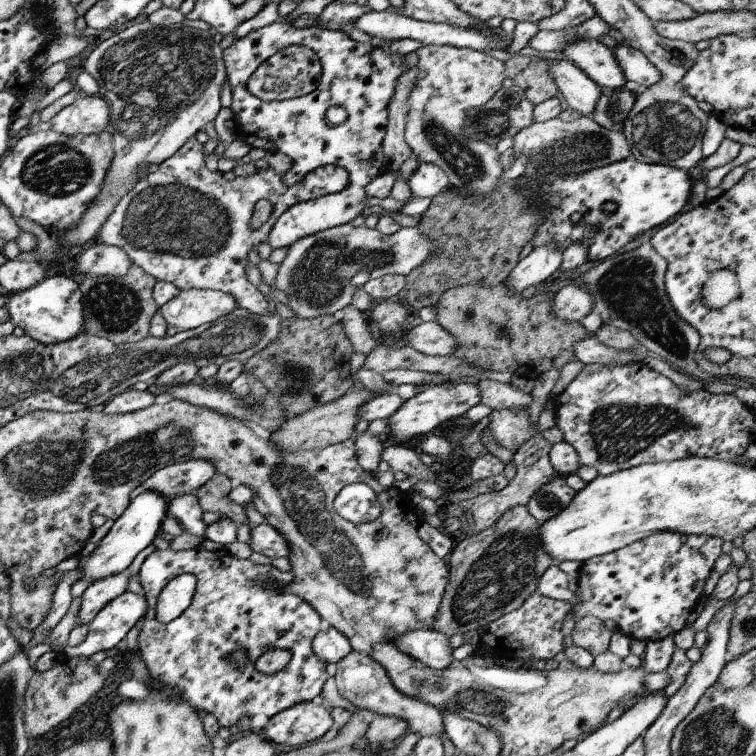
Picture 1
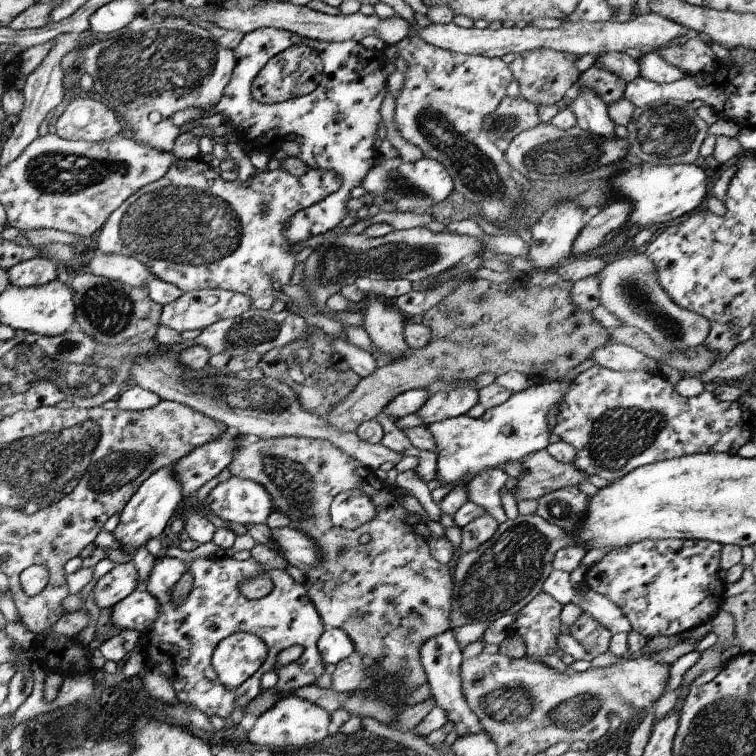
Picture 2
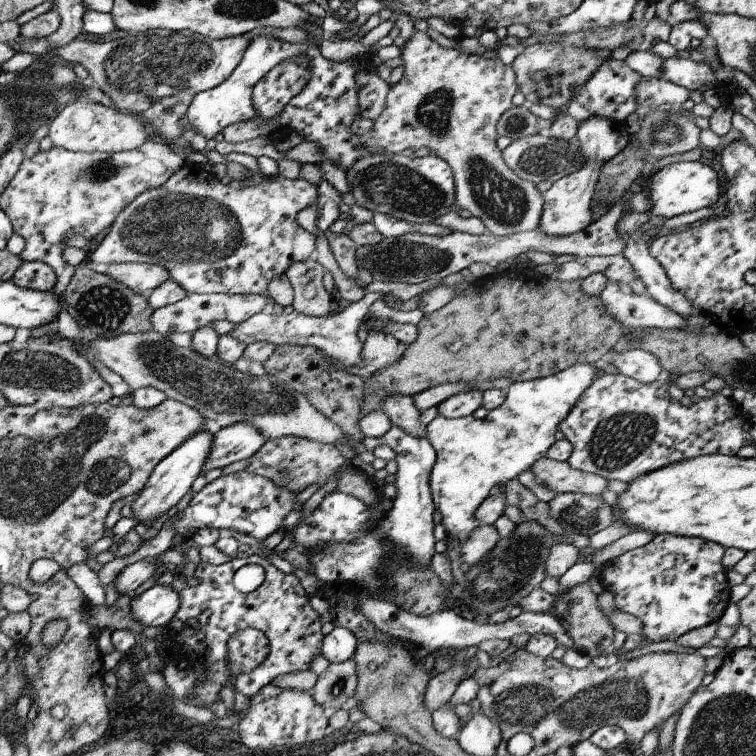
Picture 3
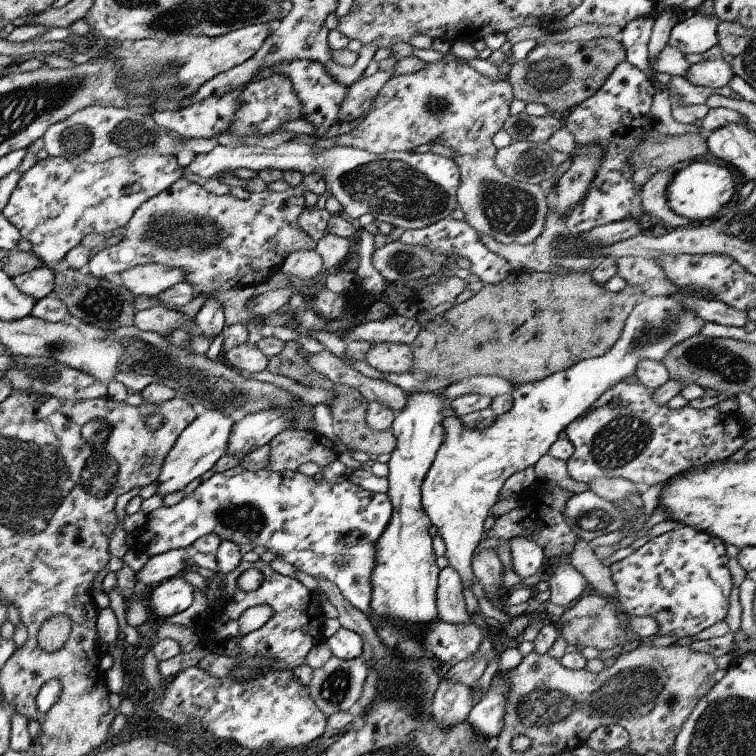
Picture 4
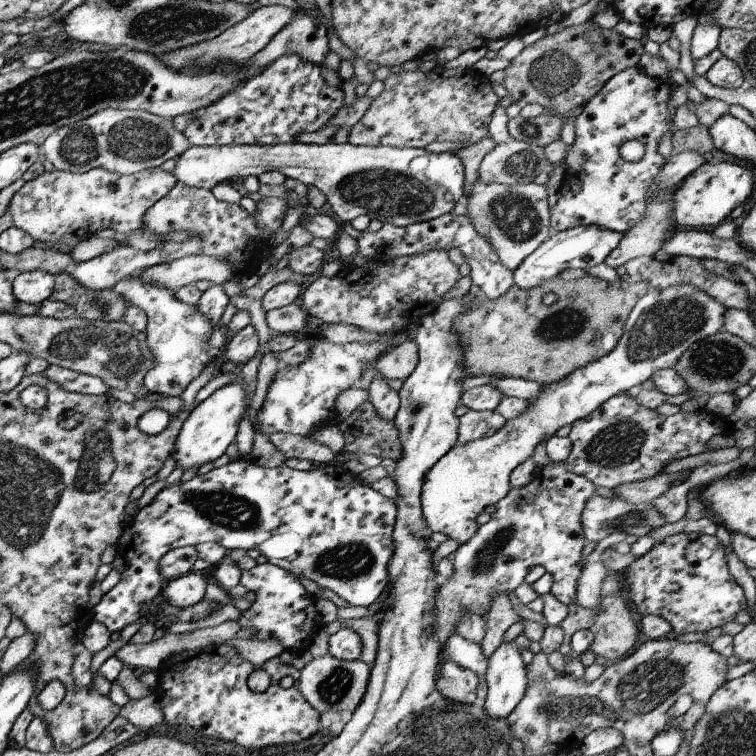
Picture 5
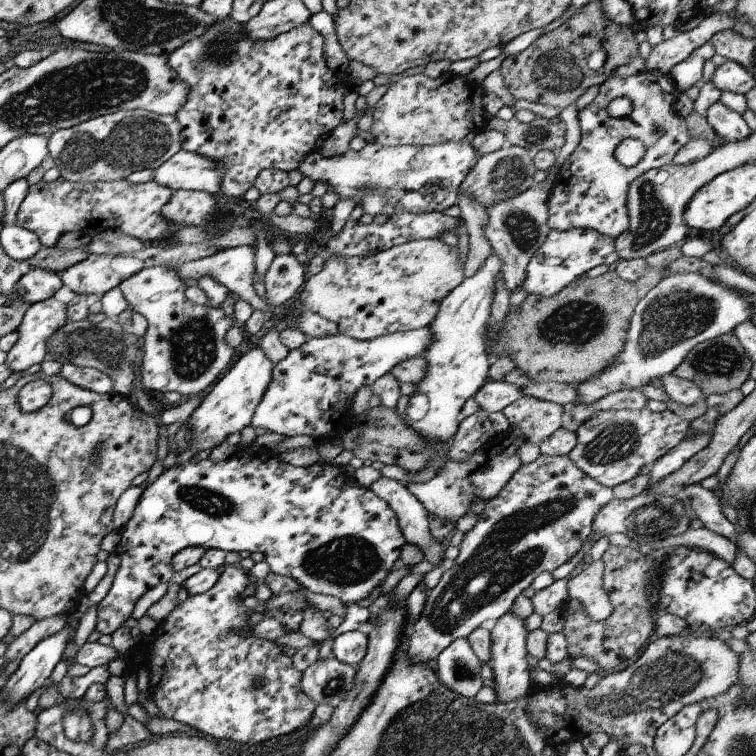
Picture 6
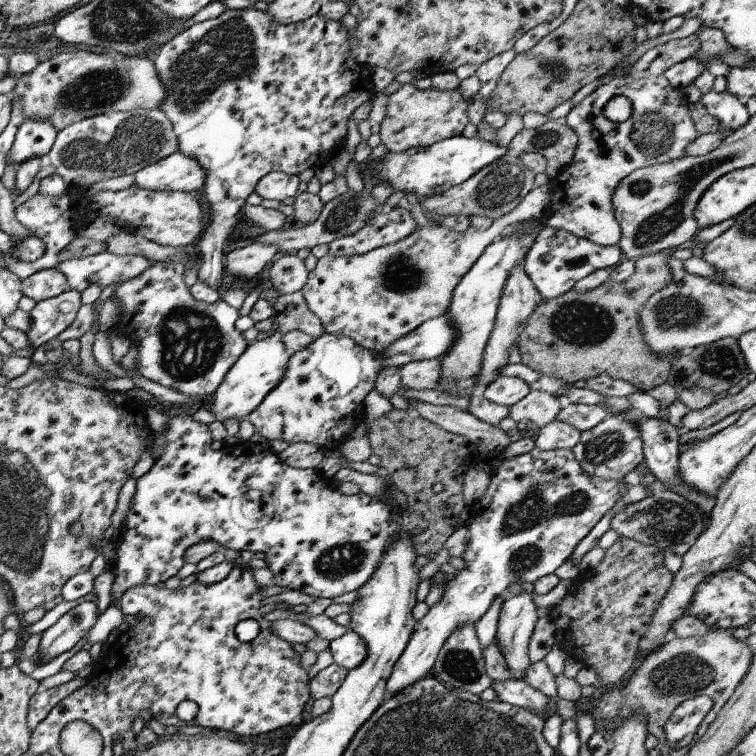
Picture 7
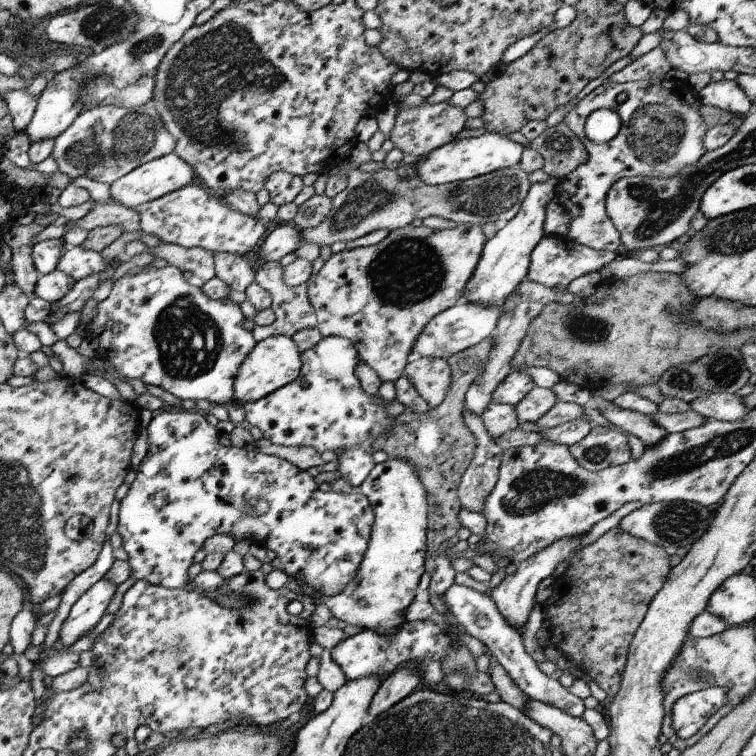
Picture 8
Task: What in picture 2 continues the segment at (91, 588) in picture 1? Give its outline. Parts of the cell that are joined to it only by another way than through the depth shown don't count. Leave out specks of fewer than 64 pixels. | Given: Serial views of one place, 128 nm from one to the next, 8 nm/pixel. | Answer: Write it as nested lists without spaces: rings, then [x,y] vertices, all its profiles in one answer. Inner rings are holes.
[[[131,560],[113,565],[107,573],[96,580],[92,588],[93,600],[97,608],[104,610],[123,600],[134,590],[136,576]]]

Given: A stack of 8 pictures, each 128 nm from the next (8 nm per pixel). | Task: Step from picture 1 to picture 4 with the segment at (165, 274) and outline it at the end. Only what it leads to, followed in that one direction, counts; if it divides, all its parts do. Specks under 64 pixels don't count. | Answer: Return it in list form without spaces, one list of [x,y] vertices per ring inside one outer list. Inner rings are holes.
[[[180,177],[132,213],[125,228],[120,230],[123,240],[97,252],[86,263],[87,273],[104,279],[107,274],[121,274],[135,266],[158,263],[187,273],[196,296],[216,288],[229,290],[257,285],[279,271],[290,253],[315,249],[315,242],[297,224],[302,210],[304,199],[298,186],[289,186],[281,193],[251,192],[247,200],[238,200],[231,194],[214,196]]]

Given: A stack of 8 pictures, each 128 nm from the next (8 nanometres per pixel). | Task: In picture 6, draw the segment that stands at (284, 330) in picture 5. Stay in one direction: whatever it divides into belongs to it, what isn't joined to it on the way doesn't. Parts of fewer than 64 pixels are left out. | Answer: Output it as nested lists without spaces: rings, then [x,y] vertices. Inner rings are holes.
[[[249,245],[231,247],[225,250],[217,251],[215,254],[209,255],[207,257],[201,257],[199,260],[191,260],[191,262],[185,262],[179,264],[179,266],[173,266],[173,270],[177,272],[179,280],[184,282],[185,279],[199,280],[202,276],[211,276],[215,282],[223,284],[227,288],[229,294],[237,294],[239,299],[243,299],[247,304],[251,305],[253,310],[259,310],[263,312],[263,316],[266,319],[270,319],[273,316],[269,313],[272,311],[272,307],[269,306],[265,301],[261,300],[255,291],[253,290],[253,284],[251,278],[253,278],[255,262],[255,249]]]

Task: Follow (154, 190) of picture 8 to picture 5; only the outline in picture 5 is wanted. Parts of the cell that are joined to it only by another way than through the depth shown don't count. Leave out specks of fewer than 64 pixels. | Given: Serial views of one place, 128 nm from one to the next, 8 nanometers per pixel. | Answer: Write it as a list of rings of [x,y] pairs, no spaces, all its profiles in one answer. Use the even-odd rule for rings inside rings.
[[[328,142],[325,144],[231,144],[223,146],[193,146],[183,154],[178,154],[175,168],[171,174],[177,182],[185,186],[211,190],[215,184],[233,179],[243,180],[246,176],[259,176],[262,172],[279,172],[285,178],[293,178],[301,184],[315,186],[327,200],[333,214],[344,224],[359,214],[365,214],[370,220],[379,220],[383,224],[396,227],[419,224],[433,220],[452,210],[461,200],[462,184],[465,172],[461,160],[452,152],[431,153],[420,148],[397,148],[392,146],[353,146],[349,143]]]

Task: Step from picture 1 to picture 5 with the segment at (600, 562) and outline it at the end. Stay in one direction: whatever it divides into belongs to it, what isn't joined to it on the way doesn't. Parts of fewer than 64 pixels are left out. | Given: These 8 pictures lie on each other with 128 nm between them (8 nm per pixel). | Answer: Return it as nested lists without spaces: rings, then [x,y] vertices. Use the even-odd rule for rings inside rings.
[[[695,532],[689,533],[674,533],[673,535],[667,536],[654,545],[648,552],[641,556],[637,556],[637,558],[626,566],[622,570],[623,581],[626,582],[628,591],[627,591],[627,600],[630,606],[634,606],[636,613],[639,616],[642,615],[655,615],[660,616],[671,625],[671,631],[676,634],[676,636],[681,636],[681,634],[687,633],[698,633],[698,632],[707,632],[707,630],[711,630],[711,628],[717,628],[727,624],[728,622],[733,621],[735,618],[735,614],[739,612],[739,610],[743,610],[746,608],[747,604],[745,604],[745,596],[743,596],[743,590],[741,587],[737,585],[737,582],[731,577],[729,574],[729,570],[727,569],[727,559],[725,558],[725,548],[720,543],[721,535],[703,535]],[[701,544],[706,544],[711,546],[711,554],[709,554],[709,558],[703,558],[703,560],[699,559],[699,547]]]

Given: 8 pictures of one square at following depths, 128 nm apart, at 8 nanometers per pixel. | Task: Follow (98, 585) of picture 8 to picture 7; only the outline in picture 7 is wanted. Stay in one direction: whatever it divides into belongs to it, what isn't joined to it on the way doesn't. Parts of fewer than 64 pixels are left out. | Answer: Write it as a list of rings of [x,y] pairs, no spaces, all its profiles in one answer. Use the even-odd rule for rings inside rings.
[[[79,602],[74,608],[65,612],[58,620],[45,629],[30,661],[47,665],[63,652],[71,650],[95,624],[97,606],[94,602]]]

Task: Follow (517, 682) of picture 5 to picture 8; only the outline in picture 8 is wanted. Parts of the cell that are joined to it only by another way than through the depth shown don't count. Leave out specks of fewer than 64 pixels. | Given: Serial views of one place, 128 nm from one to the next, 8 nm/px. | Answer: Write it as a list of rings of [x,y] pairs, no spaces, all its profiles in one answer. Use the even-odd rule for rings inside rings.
[[[571,536],[571,538],[559,538],[559,542],[553,542],[551,546],[543,548],[543,550],[537,550],[531,558],[523,560],[516,564],[515,572],[511,576],[504,576],[503,580],[495,586],[495,588],[487,588],[486,584],[475,581],[470,578],[465,571],[456,572],[453,576],[453,582],[476,591],[480,593],[489,594],[497,612],[501,614],[503,620],[511,627],[513,630],[519,630],[519,628],[525,628],[527,623],[527,618],[531,613],[533,605],[535,604],[535,591],[537,584],[541,582],[545,577],[550,576],[555,570],[555,566],[569,558],[577,548],[579,548],[579,542],[584,536]]]

